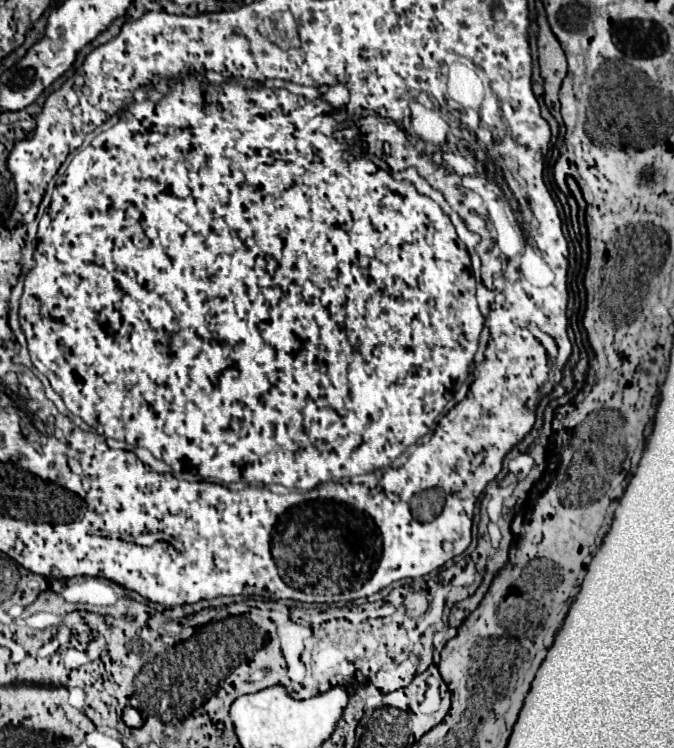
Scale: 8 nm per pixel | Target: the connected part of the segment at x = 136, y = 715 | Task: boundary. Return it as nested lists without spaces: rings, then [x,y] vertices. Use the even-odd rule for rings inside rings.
[[[126,706],[126,708],[124,708],[122,720],[124,720],[124,724],[126,724],[128,728],[142,728],[142,726],[144,726],[142,714],[140,714],[136,708],[132,708],[132,706]]]

